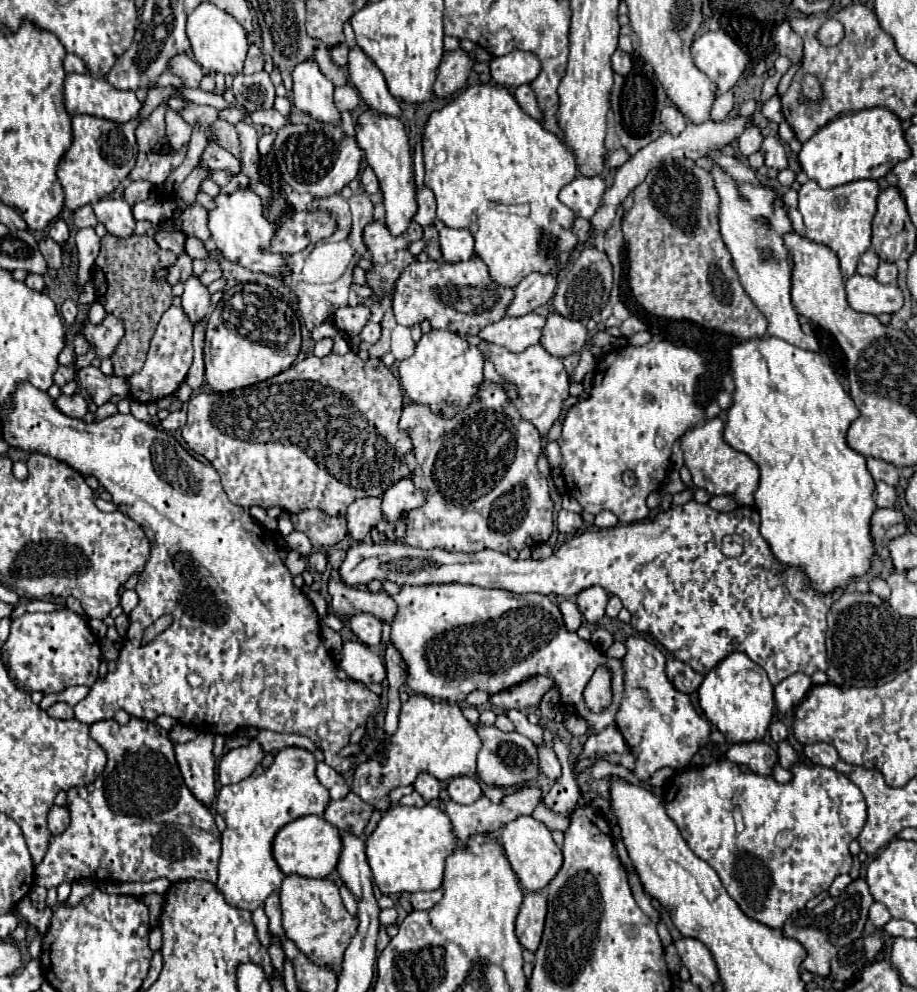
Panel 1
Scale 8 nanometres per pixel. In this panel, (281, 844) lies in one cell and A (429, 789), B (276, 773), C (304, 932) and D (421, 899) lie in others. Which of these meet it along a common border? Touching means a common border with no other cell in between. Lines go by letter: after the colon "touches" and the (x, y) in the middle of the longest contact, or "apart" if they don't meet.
A: apart
B: touches (276, 835)
C: touches (306, 876)
D: apart

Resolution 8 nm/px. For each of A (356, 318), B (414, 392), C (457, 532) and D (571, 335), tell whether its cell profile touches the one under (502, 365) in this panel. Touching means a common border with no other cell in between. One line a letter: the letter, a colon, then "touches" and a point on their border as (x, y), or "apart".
A: apart
B: touches (481, 352)
C: touches (526, 420)
D: touches (550, 352)

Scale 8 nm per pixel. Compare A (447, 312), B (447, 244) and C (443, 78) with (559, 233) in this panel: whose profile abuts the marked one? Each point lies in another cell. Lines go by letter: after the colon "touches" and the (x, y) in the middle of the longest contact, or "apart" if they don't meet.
A: touches (488, 274)
B: touches (461, 228)
C: touches (459, 91)

